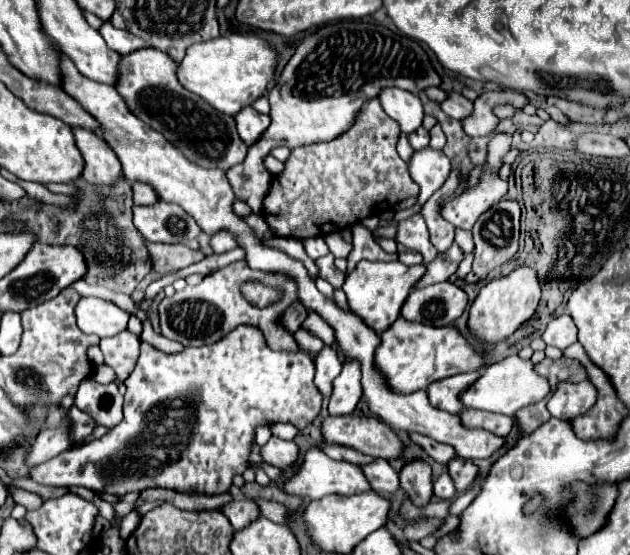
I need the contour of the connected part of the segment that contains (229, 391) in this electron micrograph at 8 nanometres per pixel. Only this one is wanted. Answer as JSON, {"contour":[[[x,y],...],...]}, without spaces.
{"contour":[[[238,326],[234,332],[226,334],[222,340],[210,344],[210,346],[200,346],[200,348],[184,348],[180,354],[164,354],[160,350],[156,350],[154,346],[142,342],[140,346],[140,358],[138,364],[134,368],[134,372],[130,374],[130,378],[124,382],[126,384],[126,394],[124,394],[124,418],[118,426],[114,426],[106,436],[102,436],[100,440],[92,440],[84,446],[78,448],[70,448],[58,456],[54,456],[52,460],[32,468],[28,472],[28,478],[34,480],[36,484],[42,486],[84,486],[90,490],[102,490],[102,492],[110,492],[110,494],[120,494],[124,496],[126,492],[132,490],[144,490],[144,488],[170,488],[170,490],[178,490],[178,492],[204,492],[210,496],[214,494],[222,494],[228,492],[232,486],[232,476],[234,474],[242,474],[246,470],[248,464],[248,454],[250,454],[250,446],[254,440],[254,428],[258,424],[276,424],[276,422],[290,422],[296,428],[306,428],[322,410],[322,394],[318,392],[318,388],[314,386],[314,362],[308,354],[300,354],[300,352],[274,352],[266,346],[264,334],[260,328],[256,326]]]}

